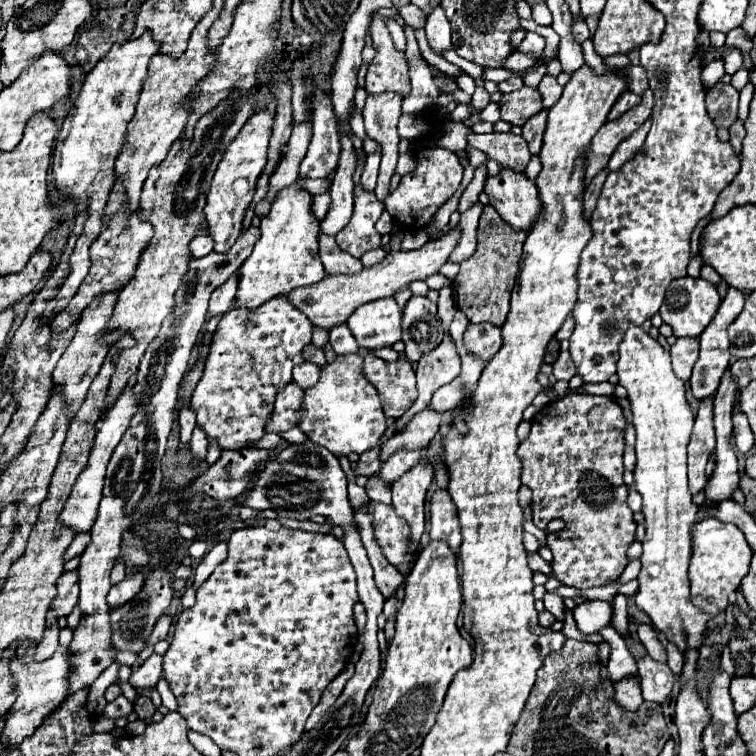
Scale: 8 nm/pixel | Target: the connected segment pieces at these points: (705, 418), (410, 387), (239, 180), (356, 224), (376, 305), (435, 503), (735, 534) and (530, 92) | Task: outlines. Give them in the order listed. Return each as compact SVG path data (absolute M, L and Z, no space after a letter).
M707 399L701 403L693 435L689 441L689 491L691 495L697 495L707 485L705 475L705 463L713 451L715 445L715 431L713 431L713 401Z
M375 353L363 359L363 375L377 389L387 417L401 417L417 399L415 369L409 361L383 361Z
M273 105L251 115L249 121L239 131L239 135L229 145L229 149L225 151L221 165L215 171L213 183L207 191L207 205L203 211L207 217L209 235L215 239L217 253L227 253L241 233L241 221L243 221L245 209L249 207L249 203L253 199L255 183L267 163L267 147L269 147L269 139L271 139L273 121L275 121Z
M361 185L355 187L355 213L341 233L335 235L337 245L361 259L363 253L381 247L381 235L375 231L375 221L383 213L383 205L375 199L375 193L367 193Z
M393 297L357 307L347 325L361 349L383 349L401 341L401 309Z
M437 489L429 501L429 537L445 539L455 553L459 553L461 545L461 529L457 517L457 505L453 503L447 489Z
M715 517L699 521L693 529L693 551L689 563L691 603L711 617L723 613L729 605L729 595L741 585L741 579L749 573L749 561L753 551L743 533L733 523L721 523Z
M521 87L519 91L505 93L503 99L499 101L501 107L501 119L511 123L511 125L525 125L525 121L539 113L543 109L541 105L541 95L537 89L531 87Z

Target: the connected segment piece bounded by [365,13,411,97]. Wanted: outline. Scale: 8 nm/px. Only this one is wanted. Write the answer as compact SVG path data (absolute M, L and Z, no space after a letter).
M379 13L373 15L369 33L373 37L373 47L377 51L375 59L371 61L365 77L365 91L379 93L379 91L395 91L401 97L409 95L409 63L405 51L397 51L391 35L383 23Z

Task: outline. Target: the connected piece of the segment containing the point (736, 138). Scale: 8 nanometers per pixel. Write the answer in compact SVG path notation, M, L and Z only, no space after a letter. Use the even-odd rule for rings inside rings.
M737 119L733 125L731 125L731 139L729 139L729 143L733 145L733 149L735 149L735 153L737 155L741 155L741 143L743 143L743 137L745 137L745 129L743 129L743 123Z

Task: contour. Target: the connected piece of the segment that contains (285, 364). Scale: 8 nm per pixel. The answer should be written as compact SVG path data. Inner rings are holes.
M273 297L261 305L261 309L231 309L227 311L211 339L209 357L203 377L191 397L191 409L197 417L197 427L207 435L207 441L215 441L219 449L245 449L257 443L265 435L265 425L273 413L275 395L293 381L293 367L305 363L303 349L311 343L313 325L287 297Z

